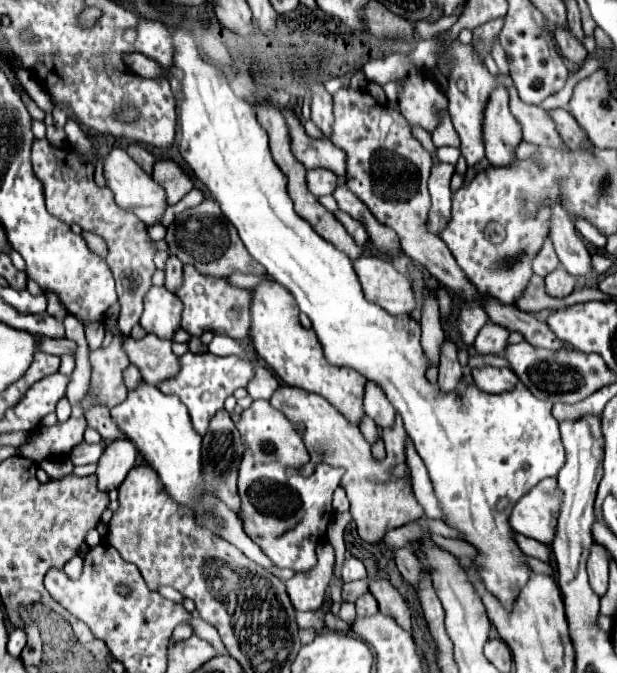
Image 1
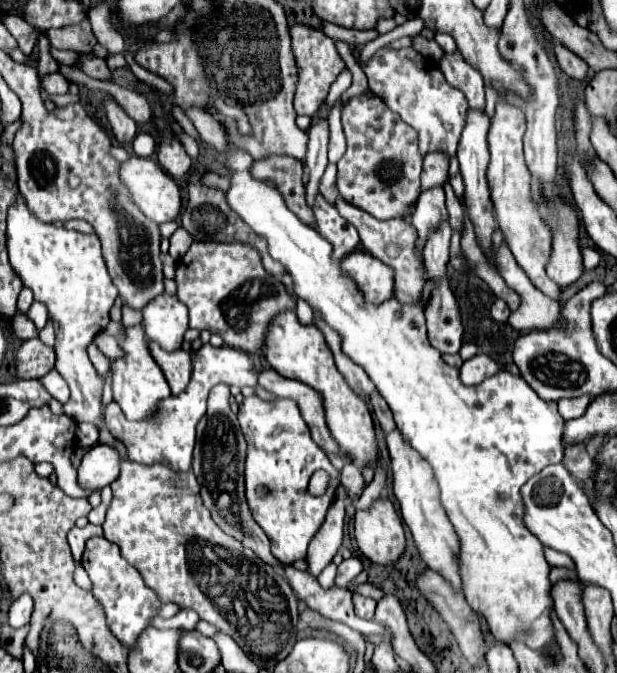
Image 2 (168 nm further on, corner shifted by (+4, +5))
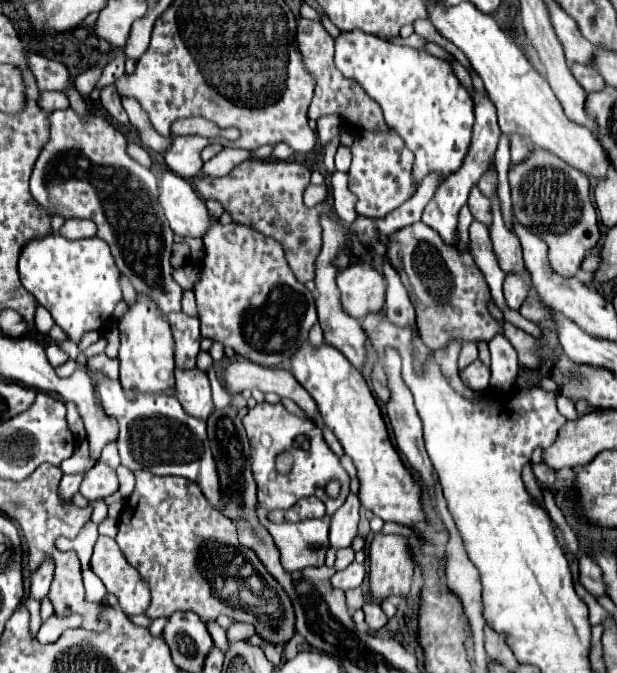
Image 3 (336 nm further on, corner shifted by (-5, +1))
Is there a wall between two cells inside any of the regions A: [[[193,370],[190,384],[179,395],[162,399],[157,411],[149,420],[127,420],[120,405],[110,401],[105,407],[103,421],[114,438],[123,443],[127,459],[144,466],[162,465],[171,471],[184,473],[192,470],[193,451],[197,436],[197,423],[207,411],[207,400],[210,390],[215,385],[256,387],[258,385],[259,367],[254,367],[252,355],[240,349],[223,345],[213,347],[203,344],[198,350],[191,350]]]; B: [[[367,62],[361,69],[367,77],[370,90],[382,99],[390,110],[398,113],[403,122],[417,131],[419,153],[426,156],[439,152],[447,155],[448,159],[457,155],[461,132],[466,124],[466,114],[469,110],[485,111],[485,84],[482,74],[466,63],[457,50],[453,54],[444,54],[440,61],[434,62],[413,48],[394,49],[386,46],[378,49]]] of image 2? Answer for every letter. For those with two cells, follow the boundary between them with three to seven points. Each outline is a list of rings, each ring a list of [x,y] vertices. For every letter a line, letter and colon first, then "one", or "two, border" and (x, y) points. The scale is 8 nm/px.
A: one
B: two, border (438, 62), (437, 65), (445, 80), (462, 93), (469, 109)

